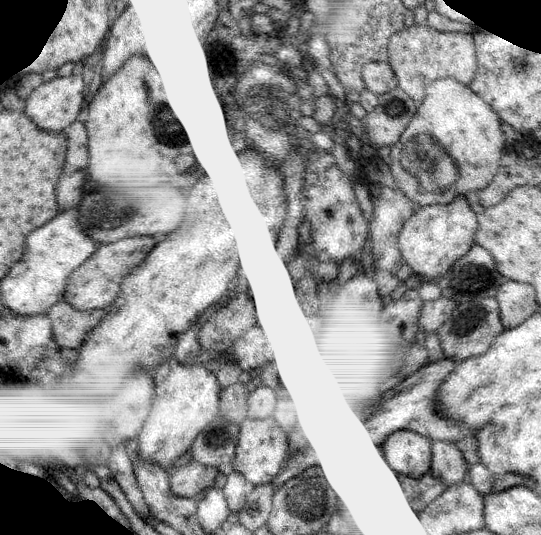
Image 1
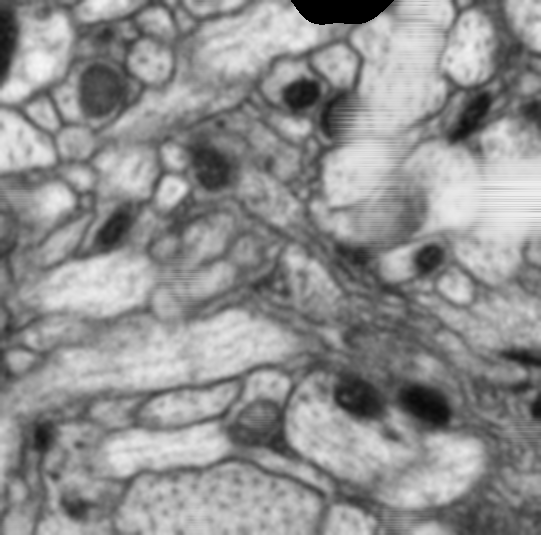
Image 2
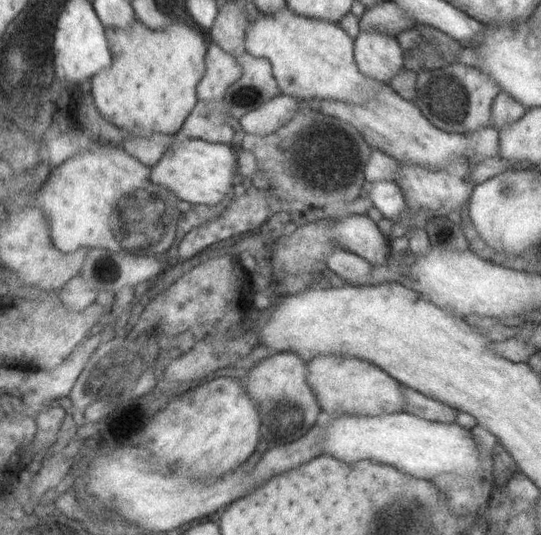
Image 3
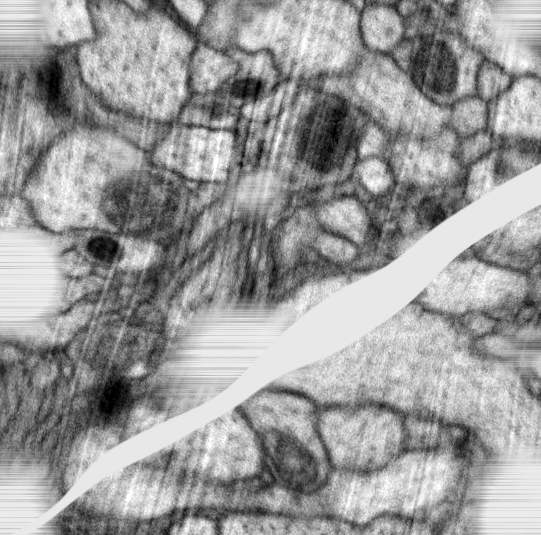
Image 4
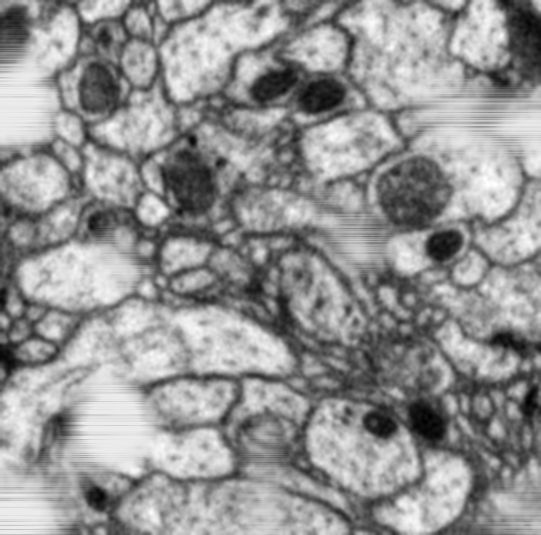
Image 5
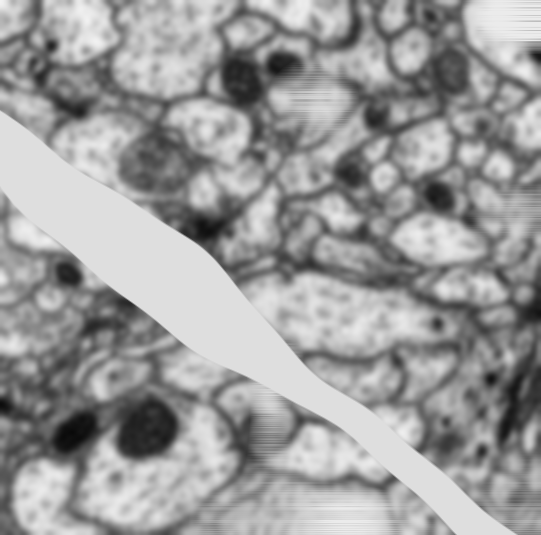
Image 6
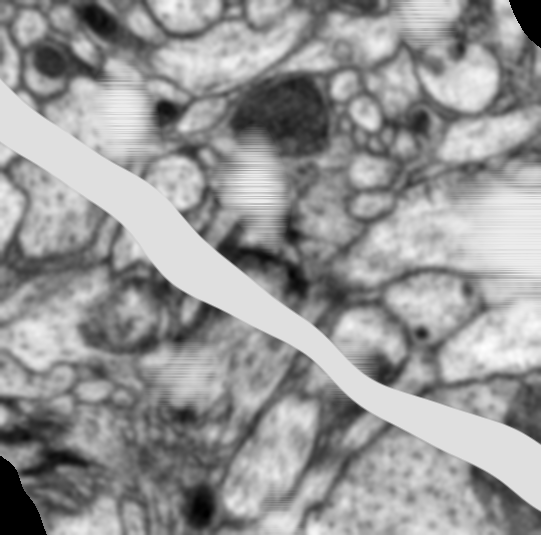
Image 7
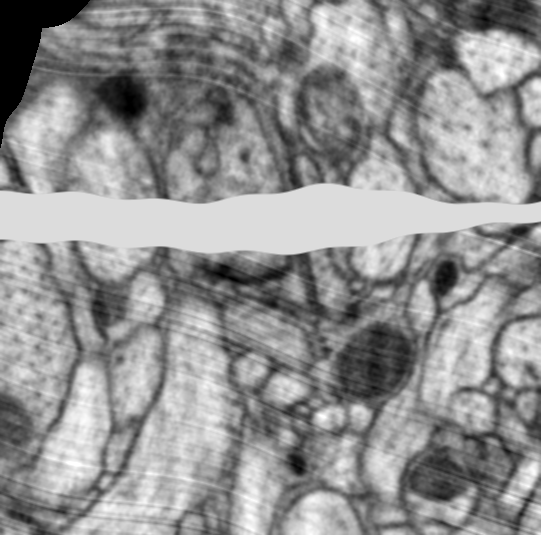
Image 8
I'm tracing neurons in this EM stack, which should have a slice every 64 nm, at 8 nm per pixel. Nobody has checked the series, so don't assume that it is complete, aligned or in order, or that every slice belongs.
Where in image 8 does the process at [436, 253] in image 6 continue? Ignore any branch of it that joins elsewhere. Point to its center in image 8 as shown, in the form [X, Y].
[256, 490]

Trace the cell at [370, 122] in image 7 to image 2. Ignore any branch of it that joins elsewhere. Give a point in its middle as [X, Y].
[170, 190]

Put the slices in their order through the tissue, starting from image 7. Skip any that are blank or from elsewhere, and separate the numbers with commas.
7, 8, 3, 4, 5, 2, 1, 6

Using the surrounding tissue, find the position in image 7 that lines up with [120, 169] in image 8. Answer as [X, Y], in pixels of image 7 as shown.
[246, 476]

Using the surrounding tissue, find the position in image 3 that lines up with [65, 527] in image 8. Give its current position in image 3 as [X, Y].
[511, 454]

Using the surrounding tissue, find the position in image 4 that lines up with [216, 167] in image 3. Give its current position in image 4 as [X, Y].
[223, 150]

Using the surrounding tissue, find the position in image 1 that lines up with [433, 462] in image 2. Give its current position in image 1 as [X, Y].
[141, 55]

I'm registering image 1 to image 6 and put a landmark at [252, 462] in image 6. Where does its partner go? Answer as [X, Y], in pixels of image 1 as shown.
[90, 189]

